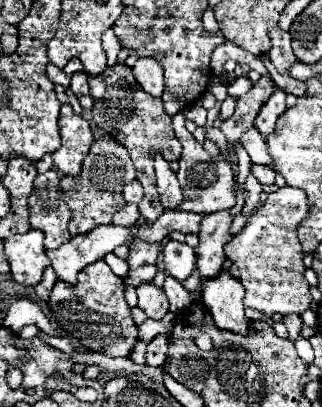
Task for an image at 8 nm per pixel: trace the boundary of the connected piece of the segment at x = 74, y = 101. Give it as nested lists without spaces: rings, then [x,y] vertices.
[[[57,85],[57,99],[61,101],[61,103],[69,103],[71,107],[73,107],[73,111],[77,113],[77,115],[81,115],[81,105],[79,105],[79,99],[75,97],[75,93],[69,89],[69,87],[61,87],[61,85]]]

